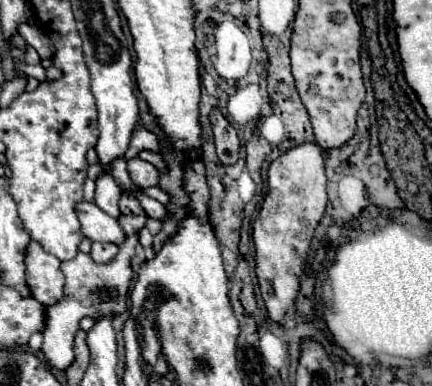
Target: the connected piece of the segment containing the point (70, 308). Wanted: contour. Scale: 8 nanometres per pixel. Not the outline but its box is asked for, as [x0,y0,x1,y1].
[42,234,138,370]

